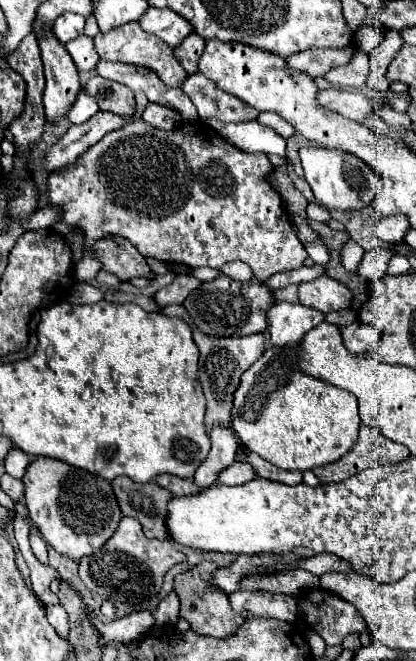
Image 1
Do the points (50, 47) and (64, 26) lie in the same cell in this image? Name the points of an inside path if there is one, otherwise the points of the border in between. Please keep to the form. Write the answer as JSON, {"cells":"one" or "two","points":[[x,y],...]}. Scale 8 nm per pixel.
{"cells":"two","points":[[52,28],[55,37],[61,43],[63,43],[63,45],[65,45]]}

